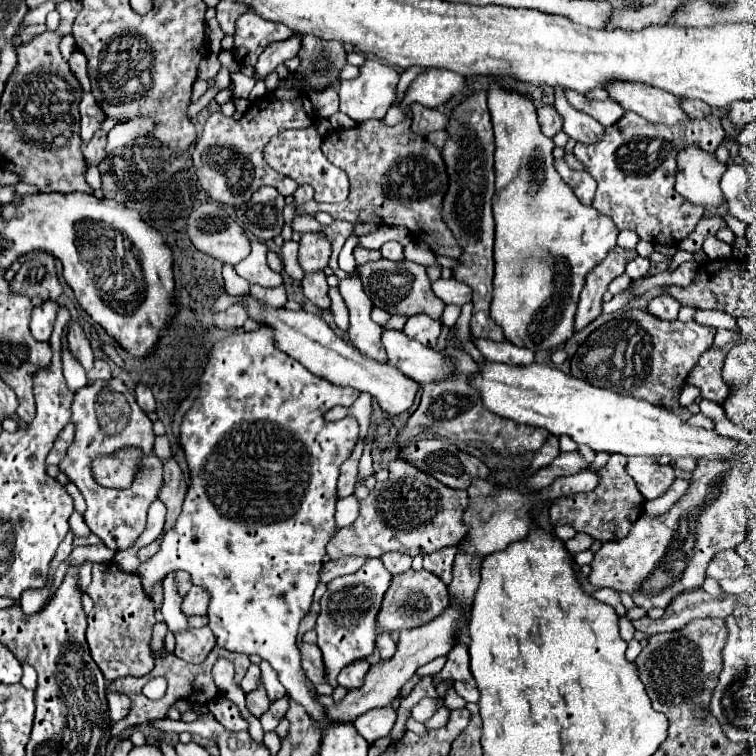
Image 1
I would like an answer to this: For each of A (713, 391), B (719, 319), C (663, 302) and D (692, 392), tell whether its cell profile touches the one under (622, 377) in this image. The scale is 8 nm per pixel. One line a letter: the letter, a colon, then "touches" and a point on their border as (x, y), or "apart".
A: touches (690, 370)
B: touches (704, 324)
C: touches (659, 318)
D: touches (679, 393)

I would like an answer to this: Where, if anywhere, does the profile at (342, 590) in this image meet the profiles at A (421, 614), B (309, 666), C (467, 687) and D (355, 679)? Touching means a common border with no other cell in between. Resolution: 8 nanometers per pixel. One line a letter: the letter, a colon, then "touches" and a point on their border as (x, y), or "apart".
A: touches (381, 605)
B: touches (322, 661)
C: apart
D: touches (346, 666)

